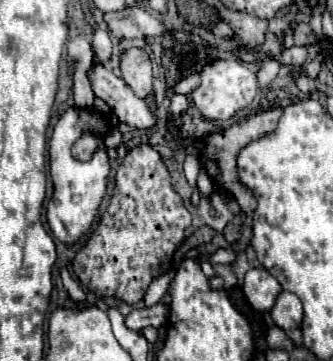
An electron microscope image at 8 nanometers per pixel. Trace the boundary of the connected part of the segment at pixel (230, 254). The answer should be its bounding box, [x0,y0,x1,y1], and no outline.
[210,249,237,265]

